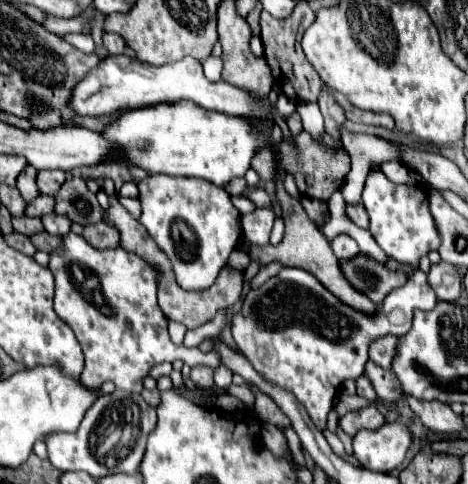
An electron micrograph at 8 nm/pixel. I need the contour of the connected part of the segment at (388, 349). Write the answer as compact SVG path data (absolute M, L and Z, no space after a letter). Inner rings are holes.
M392 335L372 341L372 345L370 345L370 359L374 363L378 363L380 367L390 369L392 357L396 355L396 345L398 345L398 339L392 337Z

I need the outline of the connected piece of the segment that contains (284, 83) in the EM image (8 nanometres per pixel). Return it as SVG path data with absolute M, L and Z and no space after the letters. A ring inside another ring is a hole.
M298 1L294 13L288 19L274 19L268 11L262 11L260 15L260 39L264 43L264 57L272 69L276 83L280 83L282 93L286 93L292 101L316 101L324 87L324 81L312 69L310 61L304 57L304 51L300 49L300 37L312 25L312 21L314 11L304 1Z

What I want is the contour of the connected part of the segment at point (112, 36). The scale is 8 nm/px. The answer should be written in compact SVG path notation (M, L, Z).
M104 33L104 45L108 49L110 55L126 55L126 57L134 57L134 51L126 45L126 41L116 35L116 33Z

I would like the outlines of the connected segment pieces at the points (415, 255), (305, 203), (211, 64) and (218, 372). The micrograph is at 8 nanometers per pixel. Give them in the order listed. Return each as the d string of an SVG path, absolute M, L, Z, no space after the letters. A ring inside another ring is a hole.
M374 171L368 175L362 201L370 215L370 233L376 243L398 263L418 267L422 255L440 247L440 235L428 209L428 195L420 195L420 187L396 185L384 173Z
M302 197L302 207L304 207L304 211L308 213L308 217L314 221L314 223L324 223L322 221L322 215L328 211L328 205L326 205L326 201L318 201L318 199L310 199L310 197Z
M206 57L202 61L202 69L204 69L204 75L208 81L220 81L220 73L222 73L222 59L220 57Z
M220 365L214 371L214 383L218 389L226 389L232 385L232 371L224 365Z

